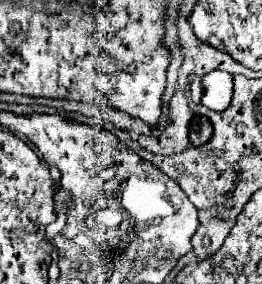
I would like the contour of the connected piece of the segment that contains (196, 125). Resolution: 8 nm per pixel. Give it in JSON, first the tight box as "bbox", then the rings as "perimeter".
{"bbox":[190,117,212,145],"perimeter":[[[196,117],[190,123],[190,143],[204,145],[212,137],[212,123],[206,117]]]}

